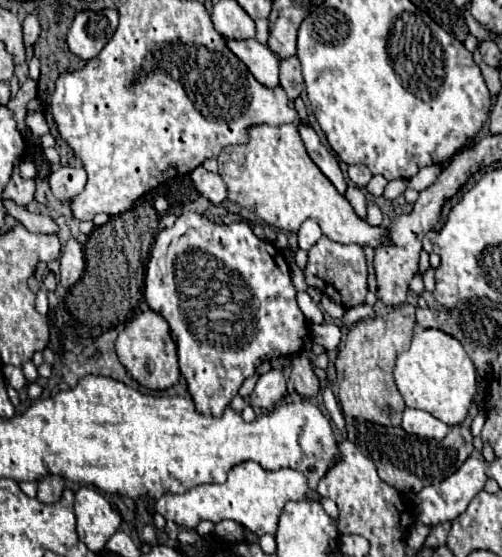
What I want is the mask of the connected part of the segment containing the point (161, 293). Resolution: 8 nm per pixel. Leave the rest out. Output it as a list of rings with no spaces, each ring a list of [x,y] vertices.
[[[182,213],[174,227],[156,235],[146,265],[144,297],[156,313],[160,313],[176,339],[180,371],[188,383],[196,411],[220,417],[244,379],[256,373],[262,361],[280,355],[294,355],[304,349],[310,339],[310,327],[296,303],[296,289],[284,255],[268,241],[258,239],[246,223],[214,223],[198,213]]]

